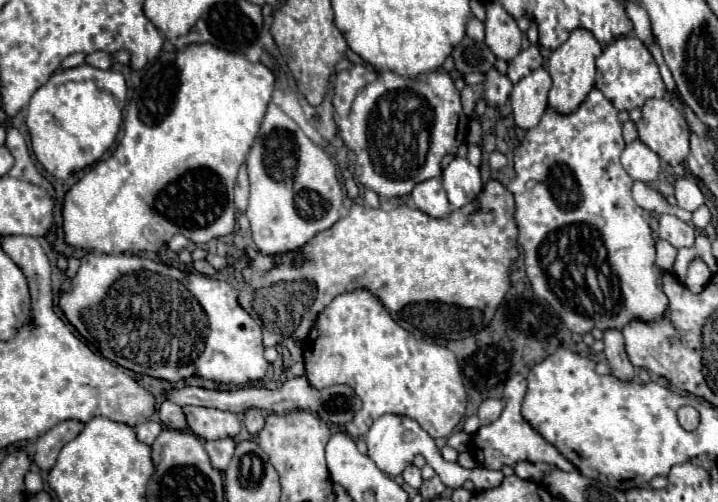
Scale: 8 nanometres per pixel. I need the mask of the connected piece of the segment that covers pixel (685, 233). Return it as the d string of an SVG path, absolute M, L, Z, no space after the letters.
M676 215L660 217L660 239L666 239L674 247L690 247L694 243L694 227L680 221Z

